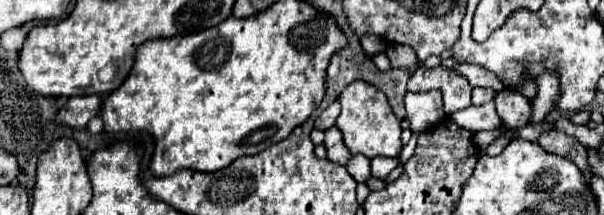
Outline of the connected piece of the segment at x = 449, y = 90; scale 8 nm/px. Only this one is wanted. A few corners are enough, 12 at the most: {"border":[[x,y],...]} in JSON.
{"border":[[420,65],[408,91],[442,93],[446,115],[470,105],[472,87],[454,69]]}

